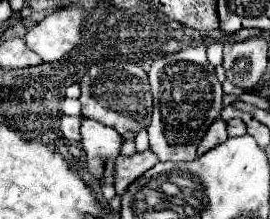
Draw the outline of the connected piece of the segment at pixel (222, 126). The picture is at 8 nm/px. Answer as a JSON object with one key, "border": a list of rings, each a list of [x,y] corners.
{"border":[[[222,119],[214,121],[214,125],[210,125],[210,129],[206,131],[206,137],[202,139],[202,145],[198,147],[198,155],[204,155],[206,151],[210,151],[212,147],[224,143],[228,139],[228,133],[226,133],[226,123]]]}

